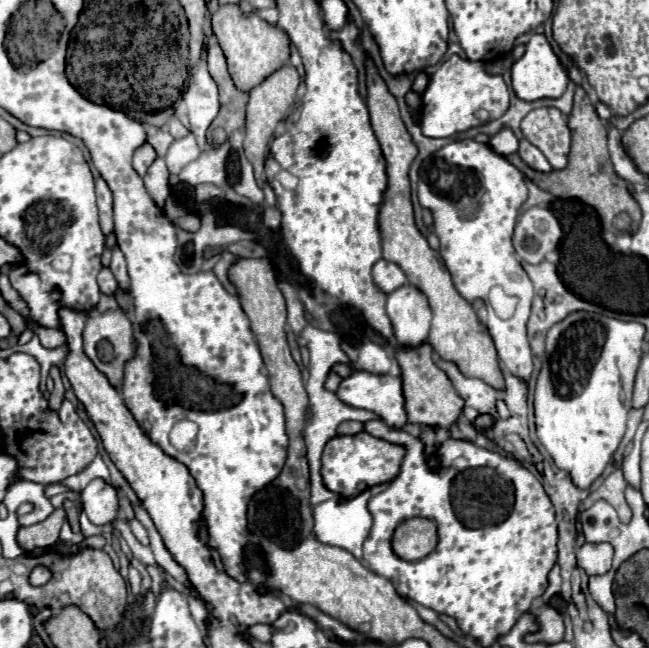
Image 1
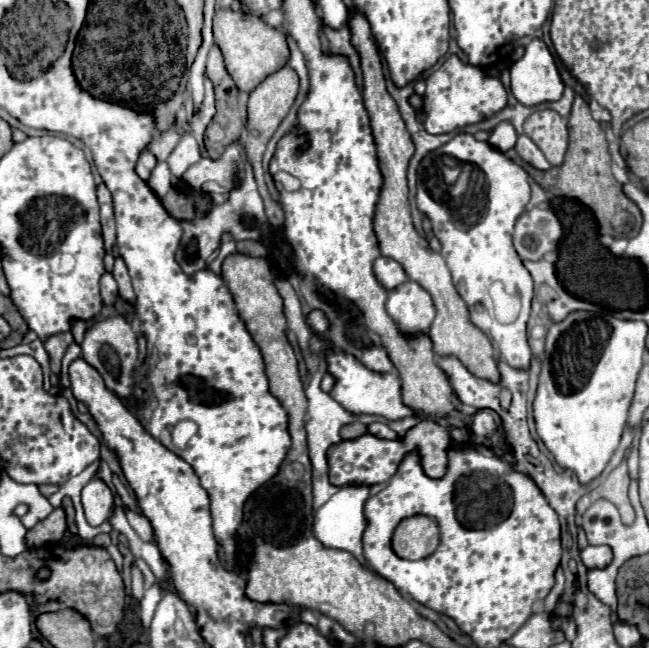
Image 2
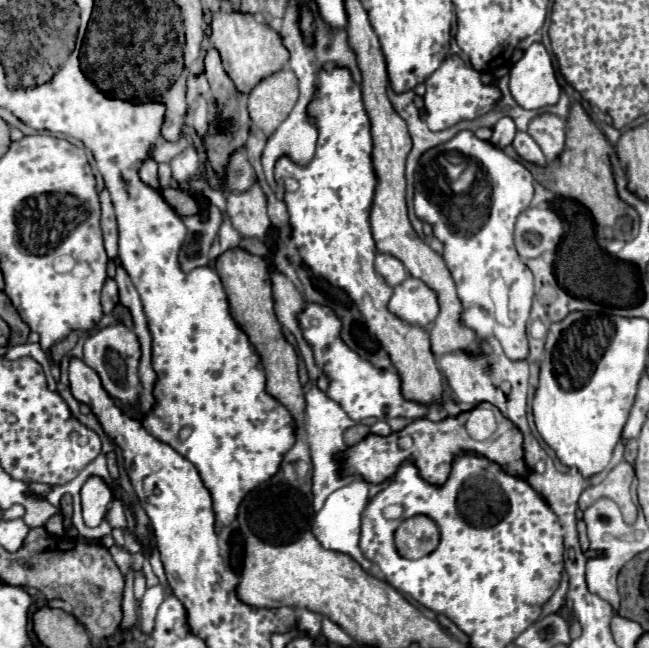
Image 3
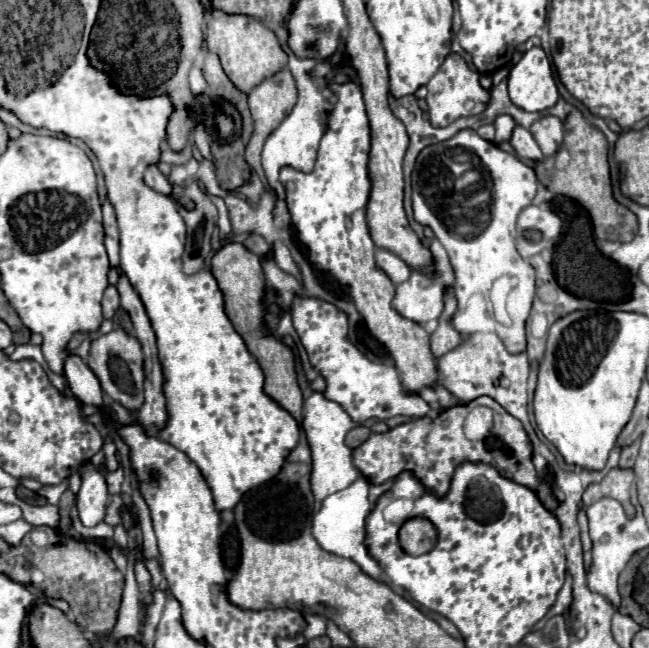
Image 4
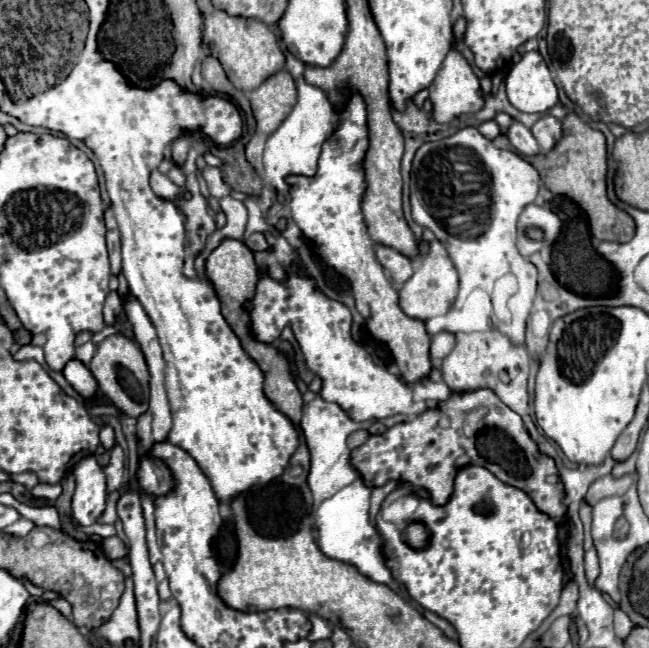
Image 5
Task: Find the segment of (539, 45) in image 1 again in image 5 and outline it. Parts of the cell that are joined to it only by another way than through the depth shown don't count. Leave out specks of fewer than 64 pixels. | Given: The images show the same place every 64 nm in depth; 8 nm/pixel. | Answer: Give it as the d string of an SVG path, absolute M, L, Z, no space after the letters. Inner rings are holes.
M526 52L506 76L508 100L520 112L546 114L558 102L558 88L540 52Z

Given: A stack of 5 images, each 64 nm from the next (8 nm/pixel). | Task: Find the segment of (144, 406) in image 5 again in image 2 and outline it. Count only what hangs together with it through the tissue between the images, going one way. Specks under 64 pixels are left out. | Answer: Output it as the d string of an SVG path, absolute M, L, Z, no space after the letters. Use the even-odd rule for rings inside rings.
M110 316L106 320L96 320L84 334L82 356L88 364L92 364L104 378L106 386L122 398L132 394L132 368L138 364L138 342L132 326L124 320L124 316Z

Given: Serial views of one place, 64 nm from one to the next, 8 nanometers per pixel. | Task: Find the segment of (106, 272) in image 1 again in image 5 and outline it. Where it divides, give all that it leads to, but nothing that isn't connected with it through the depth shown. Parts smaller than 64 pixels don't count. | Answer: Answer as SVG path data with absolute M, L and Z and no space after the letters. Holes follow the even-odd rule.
M108 292L106 302L104 302L104 322L106 324L114 324L116 316L122 312L122 300L118 296L118 292Z

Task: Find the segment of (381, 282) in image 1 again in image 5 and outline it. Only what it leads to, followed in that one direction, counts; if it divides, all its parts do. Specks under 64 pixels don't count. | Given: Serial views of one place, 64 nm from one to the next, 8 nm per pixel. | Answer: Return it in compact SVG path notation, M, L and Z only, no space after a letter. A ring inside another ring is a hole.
M376 246L376 258L378 262L382 264L382 268L386 268L390 272L390 278L392 282L396 284L402 284L406 282L410 276L412 276L412 260L402 256L400 252L388 248L388 246Z

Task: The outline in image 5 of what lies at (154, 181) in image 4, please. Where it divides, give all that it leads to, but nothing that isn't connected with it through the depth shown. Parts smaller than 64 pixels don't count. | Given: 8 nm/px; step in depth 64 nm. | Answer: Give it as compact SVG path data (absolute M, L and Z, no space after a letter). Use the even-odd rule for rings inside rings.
M152 170L150 172L150 186L152 186L152 190L158 194L158 196L162 196L162 198L166 198L166 200L174 200L174 196L178 194L178 186L174 184L174 182L170 182L162 172L158 172L158 170Z

